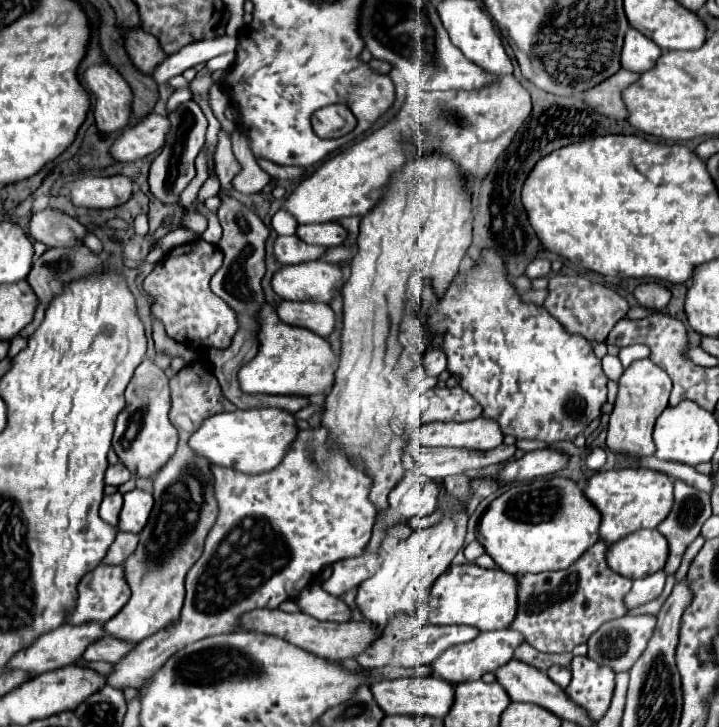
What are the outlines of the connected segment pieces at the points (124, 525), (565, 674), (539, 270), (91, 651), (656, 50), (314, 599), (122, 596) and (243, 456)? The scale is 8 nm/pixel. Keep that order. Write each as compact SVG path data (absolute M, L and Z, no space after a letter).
M135 488L127 494L123 494L123 510L119 514L121 518L119 518L117 528L121 532L139 534L143 530L143 526L147 524L151 508L153 508L153 496L149 492Z
M551 666L551 668L547 670L547 676L549 676L555 684L559 684L561 688L567 688L569 682L571 682L571 670L569 670L569 668L563 668L563 666Z
M535 258L529 266L527 266L527 278L531 278L531 280L535 280L535 278L539 278L539 276L547 276L551 272L551 262L549 260L545 260L545 258Z
M101 638L85 650L83 658L117 662L117 658L123 658L125 654L129 654L129 650L133 650L133 646L129 646L129 642L117 642L117 638Z
M631 28L625 36L621 66L625 70L643 74L645 70L651 70L655 66L655 62L661 58L661 54L663 54L663 50L655 42L651 42L641 32Z
M313 582L311 586L307 586L299 594L297 604L305 614L317 620L331 620L331 622L351 620L351 608L341 598L327 594L319 582Z
M101 564L93 572L85 574L79 582L79 596L75 610L69 614L67 624L107 622L129 600L129 584L123 574L123 566Z
M279 408L235 410L207 418L203 426L191 436L191 448L199 456L207 456L213 464L235 468L247 474L261 474L273 470L285 458L297 434L299 434L297 420L287 410Z

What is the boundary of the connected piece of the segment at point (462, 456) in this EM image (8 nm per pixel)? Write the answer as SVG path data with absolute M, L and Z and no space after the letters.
M505 444L487 452L469 448L411 448L403 458L403 468L417 468L429 478L445 478L473 468L503 464L513 458L515 450L515 446Z

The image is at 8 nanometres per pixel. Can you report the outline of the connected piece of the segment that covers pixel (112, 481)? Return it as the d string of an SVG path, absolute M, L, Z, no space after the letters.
M109 464L109 468L105 472L104 482L106 485L118 487L119 484L127 482L129 478L131 478L131 474L123 464Z

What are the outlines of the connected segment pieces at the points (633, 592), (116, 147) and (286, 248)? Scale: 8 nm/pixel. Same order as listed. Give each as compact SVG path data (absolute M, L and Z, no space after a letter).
M659 570L657 574L649 574L641 580L635 580L633 582L633 588L629 590L629 594L625 596L625 604L627 608L637 608L649 600L655 600L661 592L663 592L663 586L665 586L665 570Z
M149 114L143 122L135 124L135 126L129 126L125 128L117 140L113 142L111 146L111 154L115 160L119 162L133 162L133 160L141 160L157 150L161 150L161 146L165 144L165 134L169 132L169 118L167 116L161 116L161 114Z
M279 236L275 240L275 256L281 264L301 264L309 260L319 260L327 248L313 246L307 242L301 242L301 238L293 236Z

